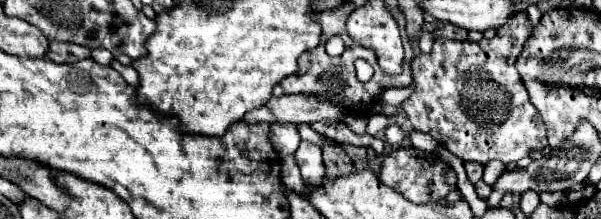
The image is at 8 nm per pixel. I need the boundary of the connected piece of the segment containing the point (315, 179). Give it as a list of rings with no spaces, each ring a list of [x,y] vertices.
[[[302,140],[300,148],[296,150],[294,156],[302,170],[302,180],[312,188],[320,188],[324,182],[324,176],[326,176],[324,162],[322,162],[322,150],[318,146]]]

